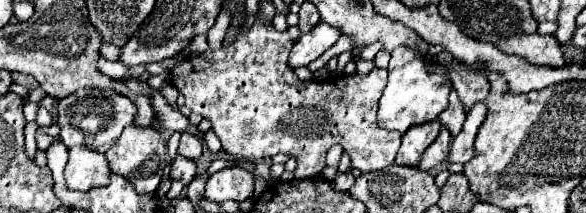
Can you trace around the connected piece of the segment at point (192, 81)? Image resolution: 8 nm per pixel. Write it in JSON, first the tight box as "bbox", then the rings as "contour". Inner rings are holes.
{"bbox":[171,20,401,180],"contour":[[[255,20],[255,24],[247,34],[237,32],[235,42],[231,46],[219,48],[215,52],[205,50],[205,52],[189,54],[185,62],[173,68],[171,82],[185,96],[185,106],[191,112],[197,112],[203,118],[211,120],[211,130],[221,140],[223,150],[235,160],[255,162],[261,160],[263,156],[273,156],[283,152],[297,160],[295,178],[305,180],[305,178],[319,176],[321,168],[326,166],[327,150],[333,144],[339,144],[349,154],[351,166],[361,172],[373,172],[393,164],[397,150],[401,146],[401,134],[383,130],[377,124],[377,106],[379,106],[379,96],[387,84],[387,68],[373,68],[367,76],[355,72],[351,76],[339,76],[321,82],[319,80],[303,82],[287,64],[287,56],[293,45],[294,42],[291,42],[287,32],[277,32],[273,24]],[[309,114],[311,114],[311,132],[305,132]]]}

